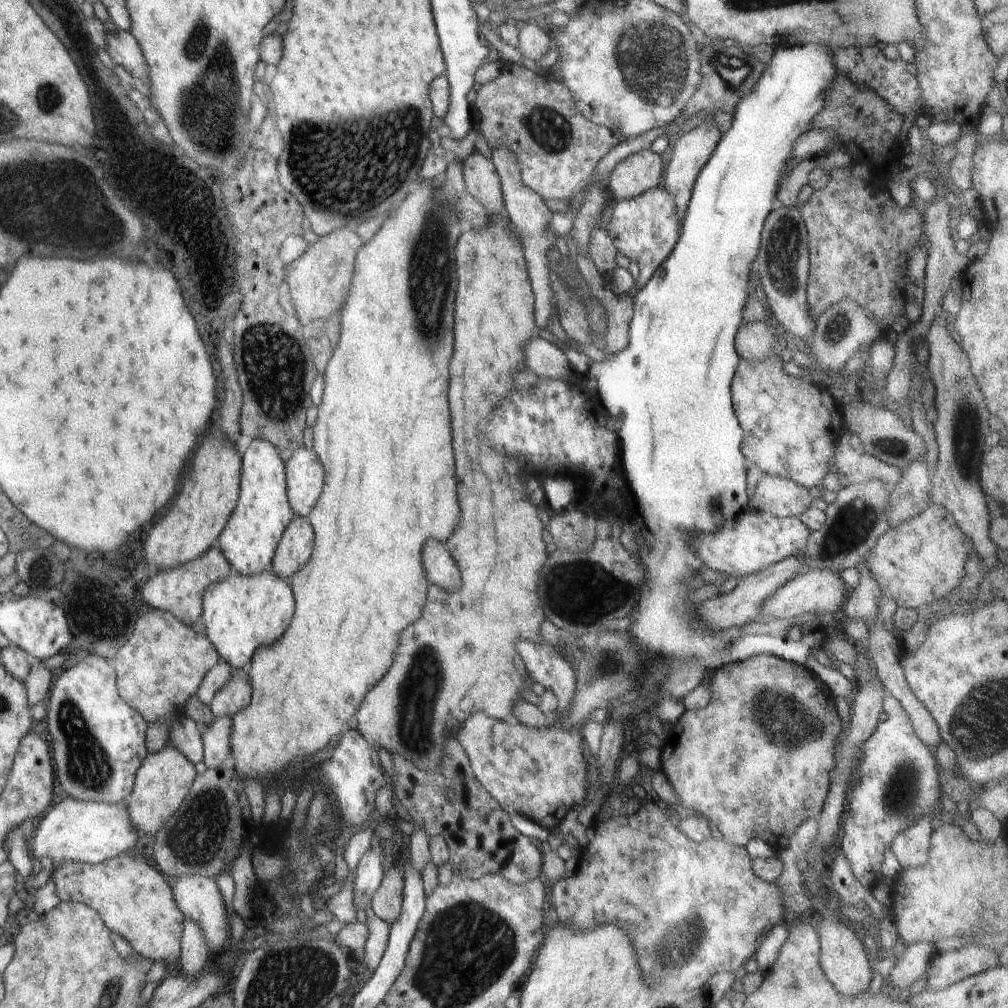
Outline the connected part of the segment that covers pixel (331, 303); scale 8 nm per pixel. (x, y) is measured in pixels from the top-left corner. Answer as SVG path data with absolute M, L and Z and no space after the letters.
M343 226L309 245L308 251L300 260L292 264L288 284L292 290L294 315L303 326L317 320L326 321L344 306L355 271L355 258L362 245L358 233L350 230L350 226Z

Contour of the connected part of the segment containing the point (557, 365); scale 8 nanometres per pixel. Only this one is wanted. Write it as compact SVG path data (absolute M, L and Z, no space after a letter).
M532 339L525 348L526 366L537 378L563 378L576 372L569 367L567 355L556 345L542 339Z

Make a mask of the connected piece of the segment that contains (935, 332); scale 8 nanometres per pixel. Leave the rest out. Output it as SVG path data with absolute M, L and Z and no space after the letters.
M938 310L932 325L928 328L925 340L928 344L927 371L934 390L936 391L936 411L938 416L933 423L936 429L938 445L938 462L932 472L932 504L942 506L950 512L961 532L970 538L973 553L987 567L1000 565L998 548L989 538L991 524L987 495L980 486L981 456L987 451L985 437L988 434L988 410L984 404L984 396L970 372L970 362L966 360L958 338L946 329L946 324L952 321L952 316L946 310Z

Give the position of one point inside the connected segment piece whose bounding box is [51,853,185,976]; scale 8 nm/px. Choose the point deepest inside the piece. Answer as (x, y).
(133, 898)

